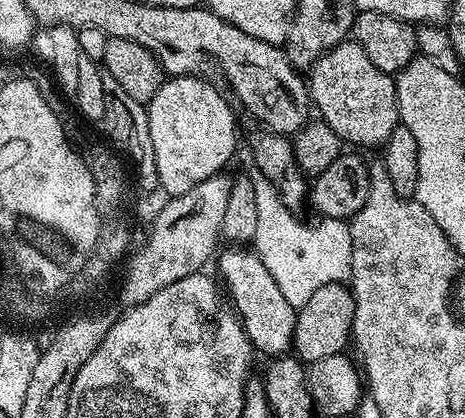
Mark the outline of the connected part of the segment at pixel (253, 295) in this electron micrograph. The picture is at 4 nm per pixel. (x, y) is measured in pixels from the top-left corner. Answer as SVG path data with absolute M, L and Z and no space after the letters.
M243 246L225 248L217 256L219 272L223 275L224 282L227 283L228 294L231 295L230 307L243 321L243 329L252 349L256 353L264 352L264 357L267 358L290 353L293 348L296 305L287 301L285 294L281 294L277 282L273 282L273 274L265 270L263 259L254 250L248 250Z

